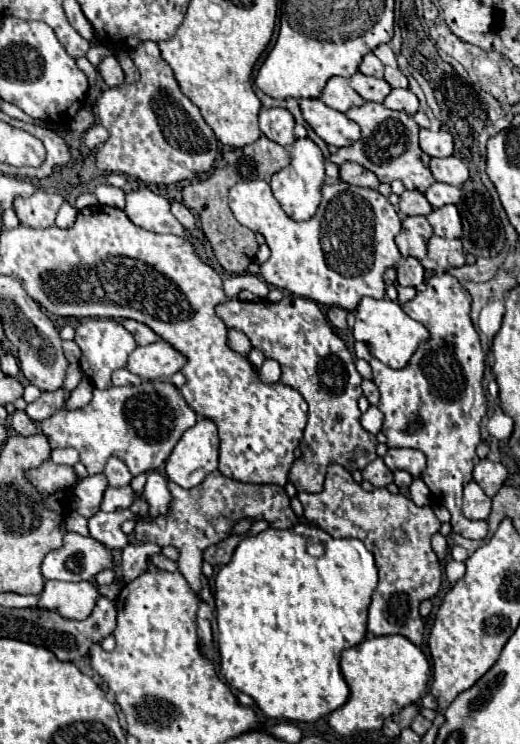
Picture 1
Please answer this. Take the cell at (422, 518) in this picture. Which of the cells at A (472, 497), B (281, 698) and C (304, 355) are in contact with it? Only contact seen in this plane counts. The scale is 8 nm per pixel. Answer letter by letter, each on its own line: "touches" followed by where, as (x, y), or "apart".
A: apart
B: touches (365, 548)
C: touches (324, 477)

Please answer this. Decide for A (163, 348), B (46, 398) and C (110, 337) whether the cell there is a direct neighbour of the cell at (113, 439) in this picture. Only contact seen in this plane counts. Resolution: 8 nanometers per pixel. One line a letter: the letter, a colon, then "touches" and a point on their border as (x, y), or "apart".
A: touches (156, 378)
B: touches (50, 416)
C: touches (103, 388)

